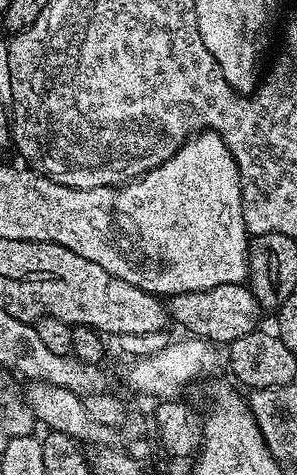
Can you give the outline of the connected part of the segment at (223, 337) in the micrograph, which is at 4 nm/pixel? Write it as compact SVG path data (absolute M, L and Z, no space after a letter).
M229 283L210 291L185 292L169 297L168 314L171 321L182 326L185 333L222 346L259 329L262 309L246 284Z

